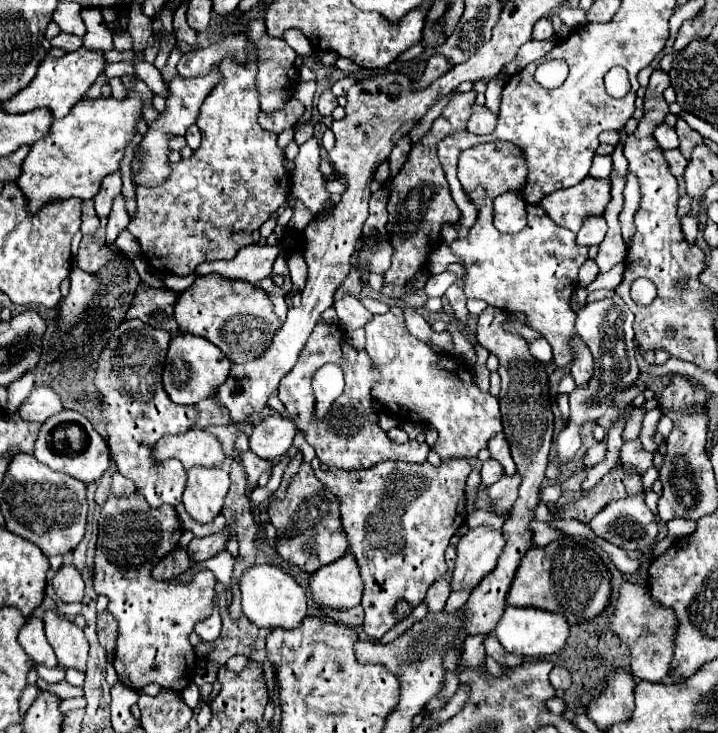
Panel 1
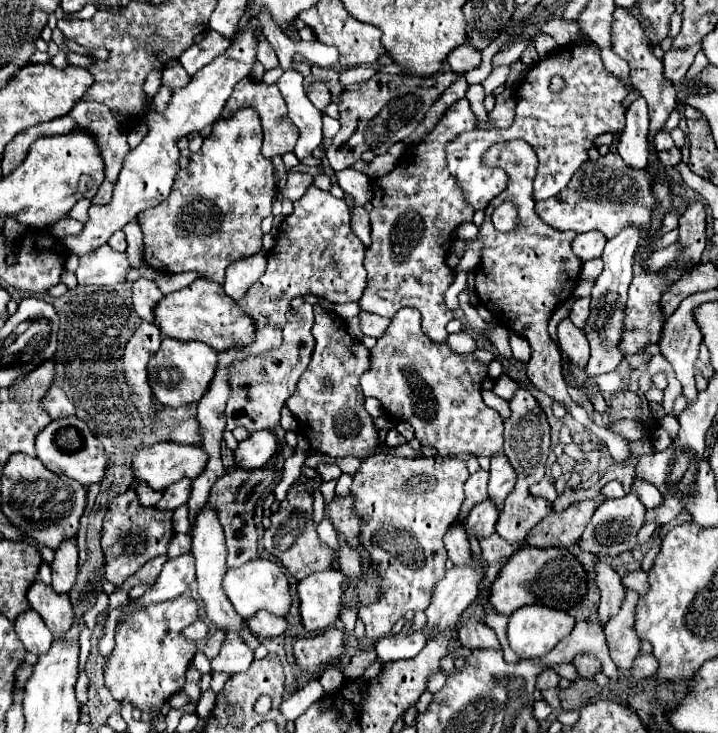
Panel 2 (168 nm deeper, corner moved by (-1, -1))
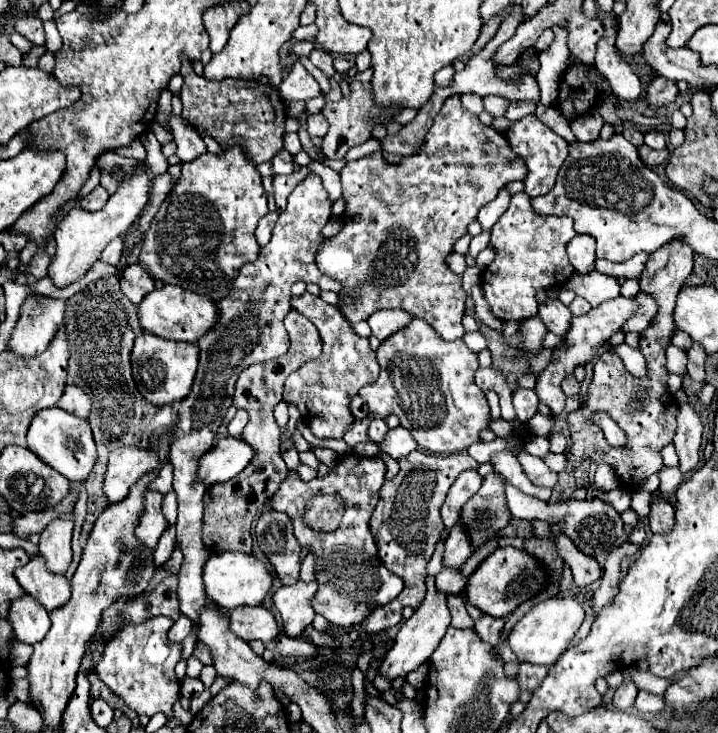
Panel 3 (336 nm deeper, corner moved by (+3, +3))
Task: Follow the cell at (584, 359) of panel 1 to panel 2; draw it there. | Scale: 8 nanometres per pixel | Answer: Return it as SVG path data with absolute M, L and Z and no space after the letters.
M569 317L561 319L557 325L557 335L559 335L559 345L567 353L571 365L585 369L589 361L589 341L581 329L577 329Z

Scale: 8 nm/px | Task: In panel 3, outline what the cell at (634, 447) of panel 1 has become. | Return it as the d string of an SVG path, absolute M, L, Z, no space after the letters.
M661 491L651 495L651 513L649 513L649 529L653 533L667 533L673 527L675 521L675 511L673 507L665 501Z

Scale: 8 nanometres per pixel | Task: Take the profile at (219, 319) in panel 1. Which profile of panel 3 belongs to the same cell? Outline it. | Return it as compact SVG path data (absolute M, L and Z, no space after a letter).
M161 285L153 293L145 295L139 305L139 321L141 327L171 341L187 341L197 343L213 325L217 325L219 309L213 305L213 299L207 295L199 295L195 291L177 287L177 285Z

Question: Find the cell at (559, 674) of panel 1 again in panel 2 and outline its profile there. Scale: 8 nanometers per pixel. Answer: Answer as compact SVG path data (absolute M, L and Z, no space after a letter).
M545 669L545 671L541 671L541 673L539 673L535 687L537 687L537 689L549 689L549 687L557 687L557 685L559 685L559 679L561 679L561 677L559 677L555 671Z

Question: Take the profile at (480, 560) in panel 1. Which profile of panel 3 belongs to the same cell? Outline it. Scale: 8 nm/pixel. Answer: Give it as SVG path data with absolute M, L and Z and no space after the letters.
M427 577L425 581L427 585L427 595L423 599L423 603L415 609L415 613L411 615L411 619L407 619L403 623L403 627L399 629L391 649L387 651L383 663L381 663L381 673L387 677L387 679L395 679L399 675L407 675L411 673L413 669L417 669L423 661L427 661L433 653L433 649L437 649L441 637L445 637L449 625L451 625L451 613L449 613L449 607L447 607L447 591L439 591L437 585L435 585L435 577Z

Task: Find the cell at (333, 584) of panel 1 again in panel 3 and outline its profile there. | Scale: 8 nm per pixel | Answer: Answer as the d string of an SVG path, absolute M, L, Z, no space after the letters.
M297 581L295 585L281 587L275 595L275 607L281 613L283 619L283 631L289 637L299 637L307 625L313 623L315 611L313 611L313 595L317 593L317 581L305 583Z

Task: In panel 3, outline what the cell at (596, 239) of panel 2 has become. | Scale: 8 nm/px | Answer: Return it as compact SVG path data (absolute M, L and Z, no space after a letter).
M575 235L567 245L567 255L571 265L577 273L587 273L593 269L595 261L595 249L593 249L593 237L589 235Z

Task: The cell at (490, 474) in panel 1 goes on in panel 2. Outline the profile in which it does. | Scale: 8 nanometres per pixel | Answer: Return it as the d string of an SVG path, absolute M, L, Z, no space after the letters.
M483 469L473 473L465 481L465 501L461 505L461 513L457 517L457 523L461 523L477 503L485 501L485 497L487 497L487 481L489 481L489 473L483 471Z

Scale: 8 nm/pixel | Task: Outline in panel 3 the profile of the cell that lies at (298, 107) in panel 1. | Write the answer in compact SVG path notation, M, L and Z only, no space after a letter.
M185 59L185 65L181 65L181 75L185 79L181 87L183 117L199 133L209 133L223 147L229 143L243 145L255 163L271 161L275 153L283 149L287 113L277 87L241 79L229 79L221 81L221 85L213 85L211 81L205 81L205 77L195 75L193 63L189 59Z

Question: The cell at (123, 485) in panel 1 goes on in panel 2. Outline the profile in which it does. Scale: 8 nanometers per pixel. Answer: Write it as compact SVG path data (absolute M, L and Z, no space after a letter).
M137 483L137 485L135 485L135 489L137 489L139 497L141 497L141 503L143 503L143 505L149 505L149 507L153 507L153 505L161 499L161 493L163 493L163 491L147 489L147 485L145 485L145 483Z

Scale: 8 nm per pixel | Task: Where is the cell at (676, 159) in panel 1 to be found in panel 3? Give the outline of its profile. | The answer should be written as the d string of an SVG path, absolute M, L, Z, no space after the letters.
M647 145L639 147L639 157L647 163L647 165L659 165L669 157L669 149L651 149Z

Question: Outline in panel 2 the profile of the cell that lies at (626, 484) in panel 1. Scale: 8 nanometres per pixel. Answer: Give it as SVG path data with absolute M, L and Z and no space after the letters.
M597 495L591 501L571 503L563 513L551 513L533 527L529 533L529 545L547 549L547 547L571 547L579 541L585 529L585 521L591 519L593 511L603 503L603 497Z

